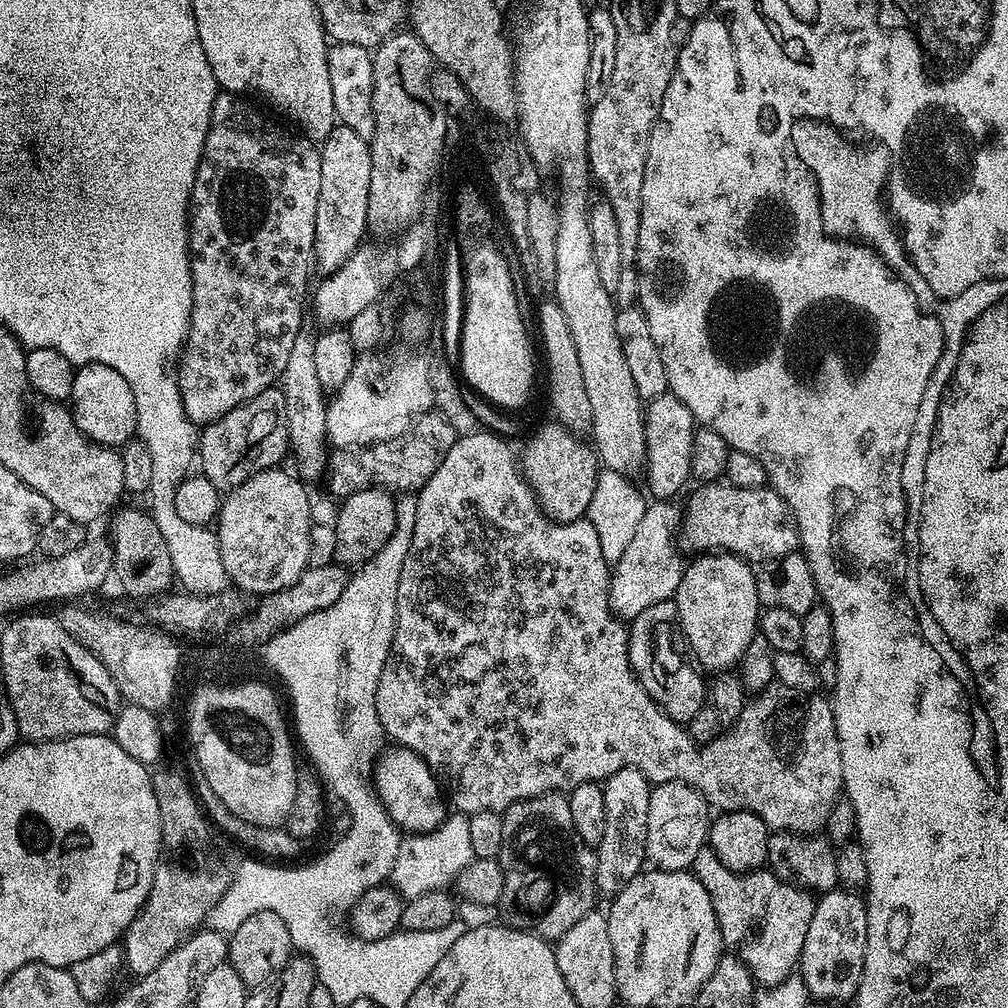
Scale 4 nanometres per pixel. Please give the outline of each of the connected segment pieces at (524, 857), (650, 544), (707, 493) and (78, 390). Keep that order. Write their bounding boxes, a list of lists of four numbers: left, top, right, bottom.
[[498,820,597,941],[608,502,682,622],[678,482,800,566],[70,364,136,446]]

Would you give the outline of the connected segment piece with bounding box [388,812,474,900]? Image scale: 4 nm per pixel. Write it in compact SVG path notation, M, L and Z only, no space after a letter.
M456 812L445 817L443 823L432 832L412 834L401 839L388 880L401 897L415 899L431 891L437 885L438 878L458 874L473 858L468 819Z

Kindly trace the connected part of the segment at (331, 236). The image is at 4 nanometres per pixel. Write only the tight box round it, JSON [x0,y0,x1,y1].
[312,126,372,257]

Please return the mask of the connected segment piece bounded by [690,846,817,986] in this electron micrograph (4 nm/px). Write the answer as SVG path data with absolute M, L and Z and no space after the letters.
M711 846L698 850L691 873L706 886L720 927L720 939L728 944L753 981L760 986L780 984L793 975L800 963L806 932L817 901L807 891L795 888L771 870L732 872L714 854Z

